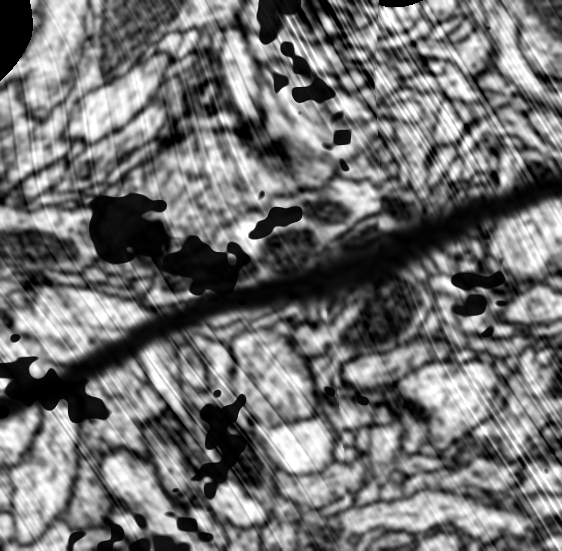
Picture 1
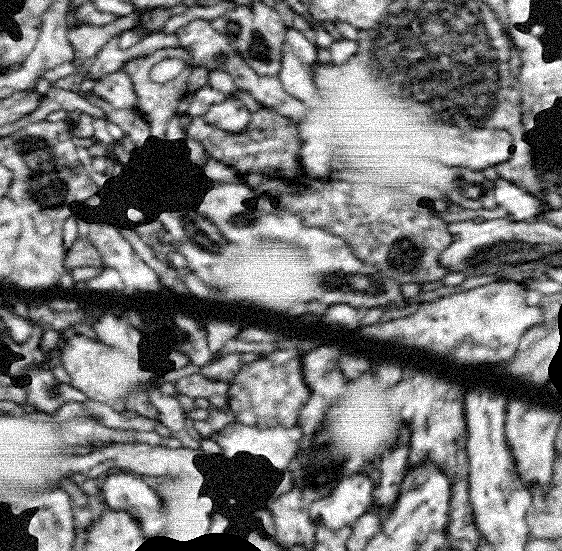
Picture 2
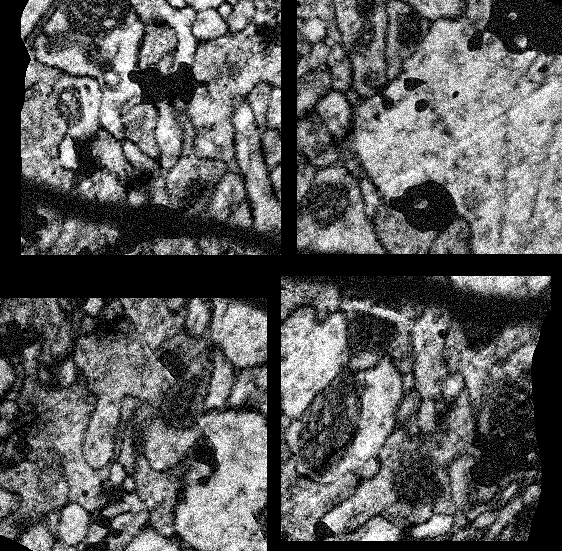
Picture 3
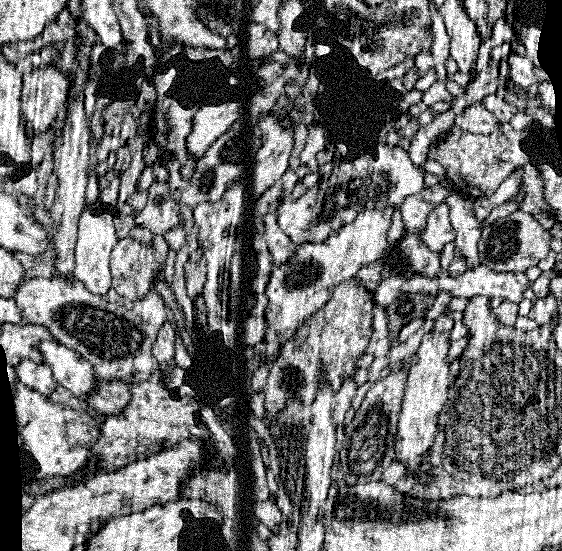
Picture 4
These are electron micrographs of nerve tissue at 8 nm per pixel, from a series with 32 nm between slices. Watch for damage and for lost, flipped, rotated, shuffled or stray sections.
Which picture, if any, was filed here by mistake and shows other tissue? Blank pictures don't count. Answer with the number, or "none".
3

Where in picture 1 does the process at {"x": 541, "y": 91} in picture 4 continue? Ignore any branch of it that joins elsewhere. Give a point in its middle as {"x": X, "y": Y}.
{"x": 467, "y": 25}

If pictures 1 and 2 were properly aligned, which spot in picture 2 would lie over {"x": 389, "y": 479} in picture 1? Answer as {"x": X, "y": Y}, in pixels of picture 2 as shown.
{"x": 169, "y": 434}

